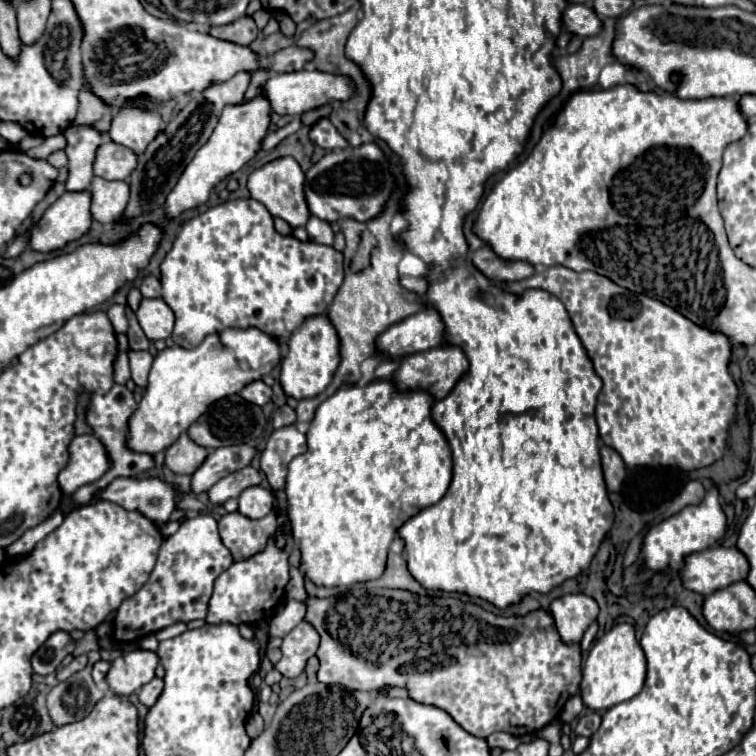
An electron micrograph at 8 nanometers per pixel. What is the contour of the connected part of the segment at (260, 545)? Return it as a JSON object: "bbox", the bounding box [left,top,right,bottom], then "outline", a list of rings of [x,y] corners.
{"bbox":[218,513,278,561],"outline":[[[226,513],[218,521],[218,527],[220,527],[222,543],[228,547],[232,557],[238,561],[264,549],[268,537],[272,537],[278,527],[278,521],[274,513],[258,521],[252,521],[240,513]]]}

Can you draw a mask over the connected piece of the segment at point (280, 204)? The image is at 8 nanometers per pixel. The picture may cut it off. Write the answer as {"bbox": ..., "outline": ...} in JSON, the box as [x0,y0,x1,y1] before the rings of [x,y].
{"bbox":[248,157,310,227],"outline":[[[292,157],[276,159],[276,161],[256,169],[248,177],[248,189],[250,189],[252,199],[264,203],[274,217],[288,221],[292,227],[304,227],[308,223],[310,209],[308,209],[306,197],[304,197],[304,171]]]}

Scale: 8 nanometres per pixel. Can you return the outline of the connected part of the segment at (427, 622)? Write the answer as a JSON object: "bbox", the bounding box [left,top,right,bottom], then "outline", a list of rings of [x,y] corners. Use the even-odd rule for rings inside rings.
{"bbox":[288,567,582,737],"outline":[[[292,567],[292,577],[288,581],[288,597],[308,603],[308,613],[306,613],[304,621],[310,623],[316,629],[316,633],[320,635],[320,645],[318,645],[318,651],[316,651],[316,657],[320,661],[320,669],[318,669],[318,681],[320,683],[324,683],[324,685],[342,685],[346,689],[356,689],[356,691],[378,691],[386,685],[404,687],[404,689],[408,689],[410,699],[414,699],[416,703],[434,705],[434,707],[446,711],[464,731],[468,731],[474,737],[488,737],[494,731],[506,731],[506,733],[516,735],[516,737],[534,733],[534,731],[546,727],[554,717],[558,717],[558,713],[562,711],[562,691],[564,691],[564,703],[566,703],[568,697],[576,695],[576,691],[580,687],[580,679],[582,679],[582,673],[580,673],[580,661],[582,661],[580,659],[580,645],[564,645],[560,641],[560,635],[556,633],[552,615],[546,613],[546,611],[536,611],[536,613],[530,613],[526,617],[500,617],[500,615],[484,611],[478,605],[464,605],[462,601],[458,601],[454,597],[422,595],[422,599],[420,599],[418,595],[408,593],[408,591],[400,591],[400,589],[380,589],[378,593],[370,593],[368,589],[364,589],[364,587],[358,589],[356,585],[350,587],[348,591],[338,593],[338,595],[318,599],[318,597],[308,597],[308,593],[304,589],[302,573],[296,567]]]}

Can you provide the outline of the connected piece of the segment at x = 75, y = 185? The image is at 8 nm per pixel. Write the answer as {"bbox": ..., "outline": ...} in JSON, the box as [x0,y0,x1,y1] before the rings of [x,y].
{"bbox":[64,125,104,191],"outline":[[[70,125],[64,131],[66,137],[66,155],[68,155],[68,191],[84,191],[90,187],[90,181],[94,177],[94,159],[96,149],[104,141],[104,133],[90,125]]]}

